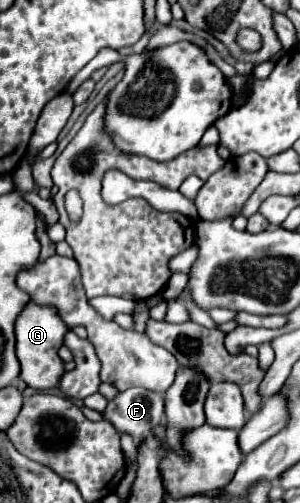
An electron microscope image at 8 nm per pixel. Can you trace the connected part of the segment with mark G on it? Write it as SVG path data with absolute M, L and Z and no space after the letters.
M30 301L16 319L16 355L20 361L20 379L26 381L32 389L54 389L64 373L62 361L58 357L58 349L64 343L68 327L62 323L56 307L40 307L38 303Z

